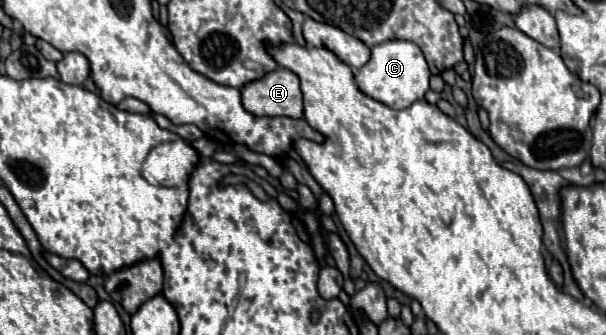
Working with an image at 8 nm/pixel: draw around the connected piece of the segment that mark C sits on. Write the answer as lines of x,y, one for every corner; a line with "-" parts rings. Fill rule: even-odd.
385,41
371,49
371,59
357,71
357,87
373,97
375,101
385,103
391,109
405,109
415,101
423,99
430,89
431,71
421,49
411,41

